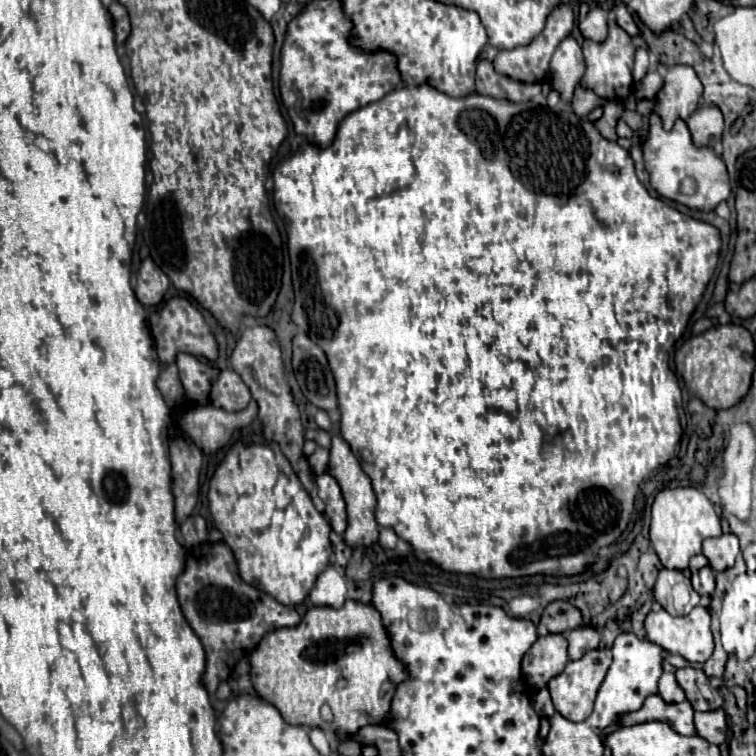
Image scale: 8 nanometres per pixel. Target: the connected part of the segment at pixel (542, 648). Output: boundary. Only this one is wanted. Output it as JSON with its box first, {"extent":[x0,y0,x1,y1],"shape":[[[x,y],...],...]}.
{"extent":[522,634,568,690],"shape":[[[562,634],[538,636],[536,644],[524,654],[522,672],[524,682],[532,690],[540,690],[552,676],[558,676],[568,662],[568,642]]]}

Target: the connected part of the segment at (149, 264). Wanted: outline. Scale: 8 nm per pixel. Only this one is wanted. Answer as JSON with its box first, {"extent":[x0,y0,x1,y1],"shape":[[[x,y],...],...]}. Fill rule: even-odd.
{"extent":[134,258,170,306],"shape":[[[146,258],[138,270],[136,288],[134,288],[140,304],[158,306],[162,302],[168,286],[170,286],[170,280],[166,278],[166,274],[150,258]]]}

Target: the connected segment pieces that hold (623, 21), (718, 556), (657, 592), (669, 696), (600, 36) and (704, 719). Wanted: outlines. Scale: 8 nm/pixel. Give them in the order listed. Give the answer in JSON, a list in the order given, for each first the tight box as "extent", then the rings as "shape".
[{"extent":[614,4,640,36],"shape":[[[618,4],[614,8],[614,14],[616,14],[616,22],[620,24],[620,27],[624,29],[630,36],[640,36],[640,30],[637,27],[633,16],[628,11],[624,4]]]},{"extent":[702,534,740,572],"shape":[[[722,534],[718,538],[708,538],[702,544],[702,552],[710,560],[712,570],[716,572],[728,570],[734,566],[734,560],[740,552],[738,538],[734,534]]]},{"extent":[652,568,700,616],"shape":[[[662,568],[652,590],[656,602],[672,616],[686,616],[700,602],[690,580],[678,570]]]},{"extent":[660,672,686,704],"shape":[[[664,672],[662,678],[660,678],[660,696],[662,696],[664,702],[670,702],[670,704],[676,704],[676,702],[684,702],[686,700],[684,690],[680,688],[676,676],[670,674],[670,672]]]},{"extent":[580,6,608,42],"shape":[[[600,6],[592,8],[588,12],[588,16],[580,22],[580,32],[584,38],[588,40],[594,40],[594,42],[604,42],[606,40],[606,34],[608,34],[608,12],[602,10]]]},{"extent":[694,710,726,744],"shape":[[[712,710],[712,712],[696,712],[694,716],[694,724],[696,730],[702,738],[706,738],[712,744],[722,744],[726,740],[726,712],[720,710]]]}]

